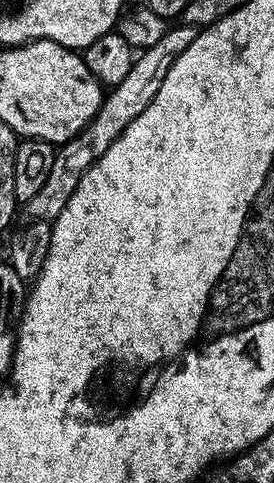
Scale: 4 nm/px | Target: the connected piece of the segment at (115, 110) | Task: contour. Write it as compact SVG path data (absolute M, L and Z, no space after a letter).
M180 23L171 26L155 45L143 48L133 58L130 73L126 73L123 81L118 81L118 85L111 88L104 96L104 104L98 109L98 113L86 125L86 129L81 135L75 135L69 143L59 144L54 166L50 168L50 174L46 176L46 182L42 189L30 197L26 205L28 219L32 221L54 221L62 209L66 209L66 201L78 189L78 181L96 164L98 157L118 141L118 137L124 132L126 127L138 117L158 97L158 89L162 89L162 81L165 80L166 73L169 72L170 65L191 45L193 37L197 35L197 30L192 24Z

